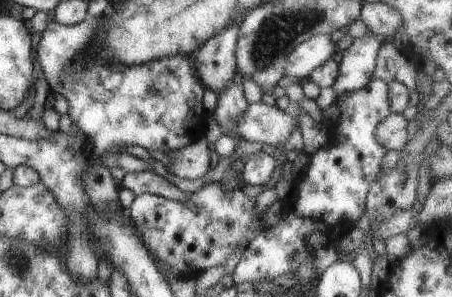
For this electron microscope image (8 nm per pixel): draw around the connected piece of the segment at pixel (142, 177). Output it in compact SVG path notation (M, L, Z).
M153 171L126 172L120 185L129 188L135 195L149 193L169 200L187 200L186 192Z

